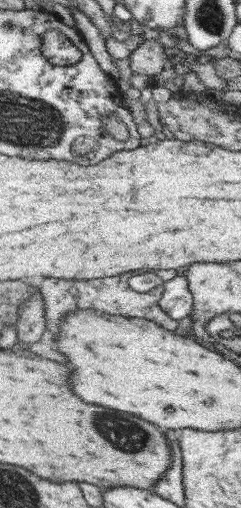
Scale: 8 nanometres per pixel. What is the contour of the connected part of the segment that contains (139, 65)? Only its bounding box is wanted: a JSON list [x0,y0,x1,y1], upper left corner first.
[130,40,167,78]

